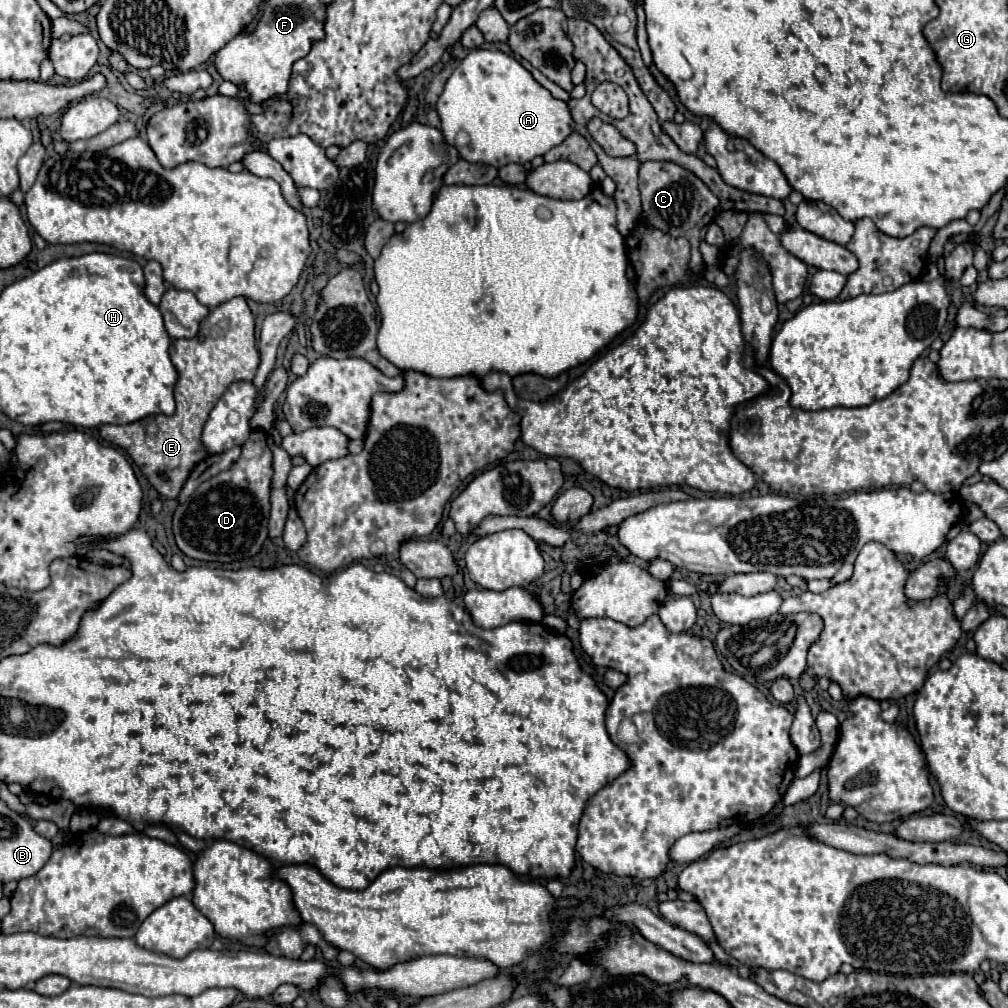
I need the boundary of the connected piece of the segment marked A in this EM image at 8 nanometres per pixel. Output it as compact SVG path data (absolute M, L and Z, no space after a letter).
M472 50L446 80L436 110L446 144L452 146L456 134L466 130L472 142L458 150L460 158L494 168L510 162L524 164L534 156L544 156L574 132L568 104L552 98L516 58L500 50Z

